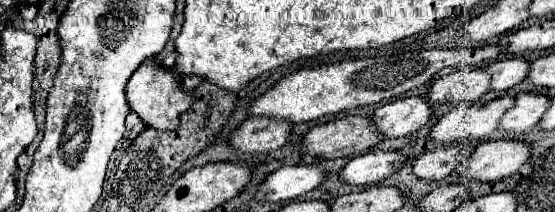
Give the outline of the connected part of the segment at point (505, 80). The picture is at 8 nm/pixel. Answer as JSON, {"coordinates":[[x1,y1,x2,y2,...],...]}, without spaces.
{"coordinates":[[514,58,492,62,486,66,486,70,490,72,488,92,508,92,528,76,530,64,524,58]]}

